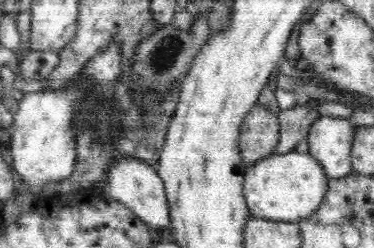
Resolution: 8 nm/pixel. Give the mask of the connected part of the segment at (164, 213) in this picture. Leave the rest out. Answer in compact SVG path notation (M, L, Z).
M121 157L110 166L106 174L106 182L105 194L123 203L125 207L139 217L139 220L155 229L170 227L169 206L165 187L163 179L158 175L155 166L135 157Z

